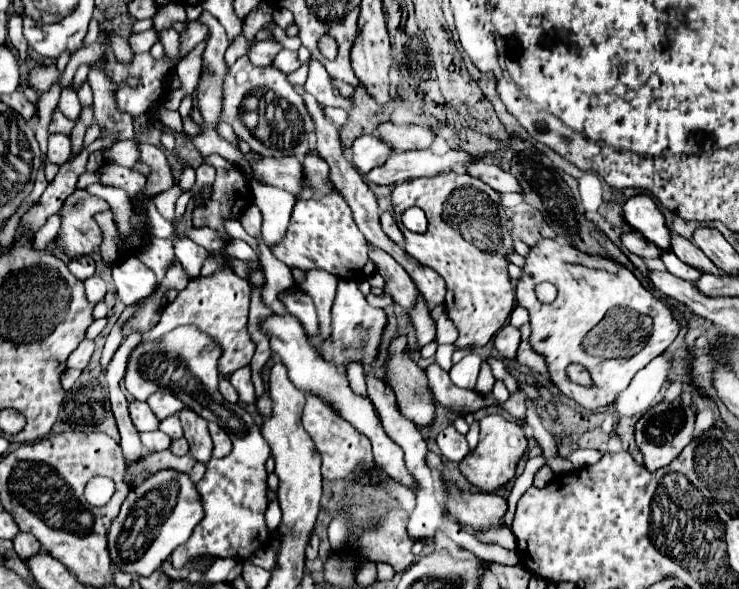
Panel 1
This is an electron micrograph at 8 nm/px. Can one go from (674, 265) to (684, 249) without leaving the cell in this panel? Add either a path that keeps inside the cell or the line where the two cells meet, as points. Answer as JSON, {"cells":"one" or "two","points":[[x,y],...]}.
{"cells":"two","points":[[670,250],[682,262],[690,264],[694,268],[699,268],[703,273]]}

